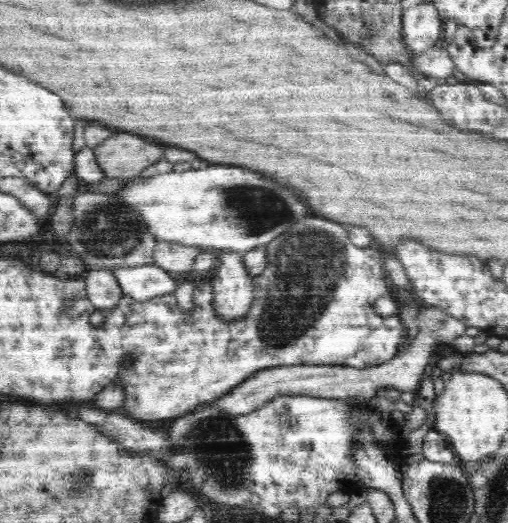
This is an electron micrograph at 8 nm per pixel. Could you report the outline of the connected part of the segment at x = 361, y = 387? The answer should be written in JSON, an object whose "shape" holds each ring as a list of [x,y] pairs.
{"shape":[[[422,304],[419,306],[417,323],[419,330],[413,342],[409,344],[408,350],[395,356],[390,362],[363,369],[317,364],[270,367],[253,373],[247,380],[234,386],[231,391],[211,404],[226,413],[242,415],[256,411],[276,396],[309,395],[343,400],[357,397],[359,400],[368,402],[376,396],[377,390],[383,387],[395,388],[402,393],[416,393],[420,382],[431,368],[431,362],[429,362],[433,358],[431,354],[437,352],[440,344],[453,343],[457,337],[463,336],[467,327],[463,321],[449,316],[444,310]]]}

